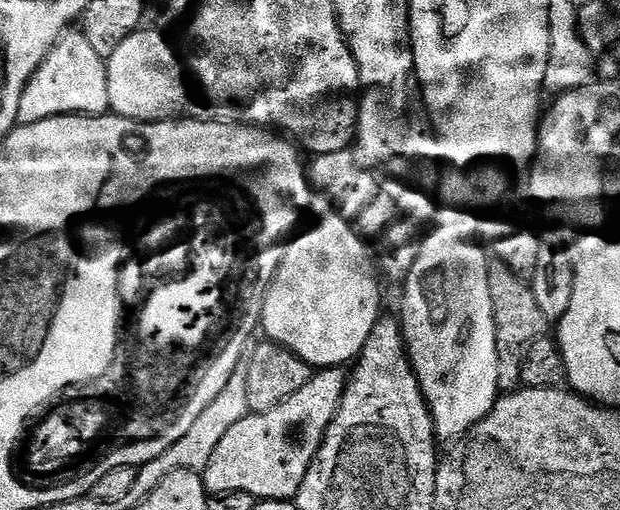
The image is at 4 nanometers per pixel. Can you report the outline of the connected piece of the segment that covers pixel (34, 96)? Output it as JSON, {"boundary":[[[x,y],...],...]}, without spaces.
{"boundary":[[[67,32],[58,39],[40,68],[36,68],[36,72],[28,80],[24,96],[20,96],[18,126],[61,118],[63,114],[97,116],[109,110],[106,59],[96,53],[82,33]]]}

